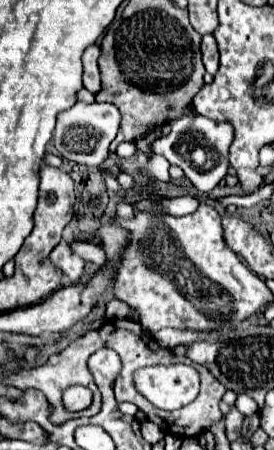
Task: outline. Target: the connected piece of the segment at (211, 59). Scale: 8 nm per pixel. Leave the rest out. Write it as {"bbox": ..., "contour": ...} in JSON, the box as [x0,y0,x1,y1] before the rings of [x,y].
{"bbox":[201,34,219,74],"contour":[[[211,34],[203,36],[201,42],[201,52],[203,52],[203,64],[207,68],[209,74],[215,74],[219,68],[219,50],[217,50],[217,42]]]}

